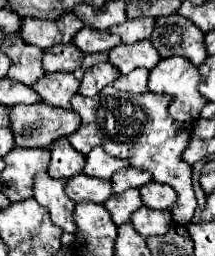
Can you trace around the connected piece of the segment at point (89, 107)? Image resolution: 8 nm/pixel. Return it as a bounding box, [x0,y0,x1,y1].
[68,85,196,225]

